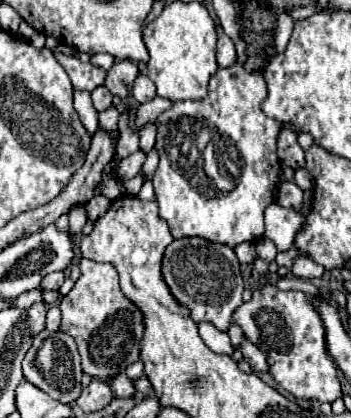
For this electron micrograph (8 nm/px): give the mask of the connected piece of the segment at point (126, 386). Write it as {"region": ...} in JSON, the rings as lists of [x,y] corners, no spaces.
{"region":[[[117,373],[115,377],[111,377],[107,381],[107,385],[111,387],[111,391],[117,395],[117,397],[131,397],[135,393],[135,387],[133,383],[129,381],[129,377],[125,373]]]}

